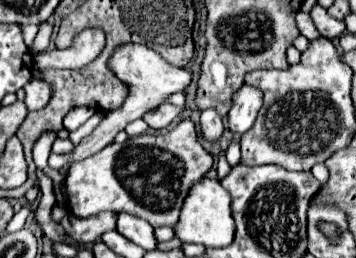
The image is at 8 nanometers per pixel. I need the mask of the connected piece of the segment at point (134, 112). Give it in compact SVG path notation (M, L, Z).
M122 44L114 52L114 56L110 60L110 66L116 72L116 76L130 86L130 94L128 94L126 102L122 104L122 108L108 112L106 118L100 122L100 126L76 146L76 160L84 160L84 158L100 152L106 144L110 144L114 140L114 136L120 130L124 130L124 126L128 122L132 122L136 118L142 118L144 112L160 106L160 102L168 94L172 94L172 92L184 92L184 88L190 84L190 78L192 78L192 74L188 70L166 64L154 50L150 50L150 48L142 46L142 44Z

